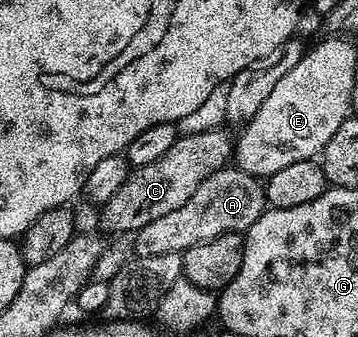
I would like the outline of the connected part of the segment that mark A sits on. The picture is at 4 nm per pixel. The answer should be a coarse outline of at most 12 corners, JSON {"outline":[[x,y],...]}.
{"outline":[[236,166],[133,233],[133,255],[183,253],[245,234],[267,208]]}

